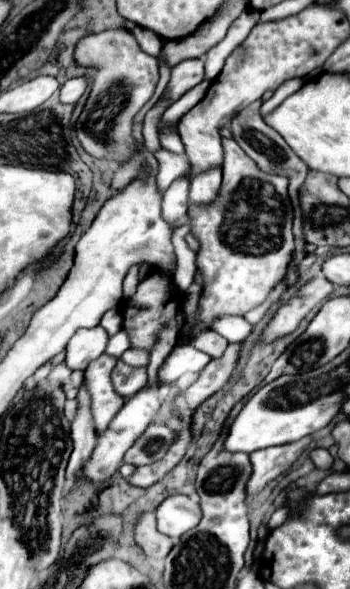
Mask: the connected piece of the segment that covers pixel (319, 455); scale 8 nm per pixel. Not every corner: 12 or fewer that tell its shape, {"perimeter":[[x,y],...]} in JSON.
{"perimeter":[[315,448],[309,457],[317,468],[330,470],[333,457],[324,448]]}

